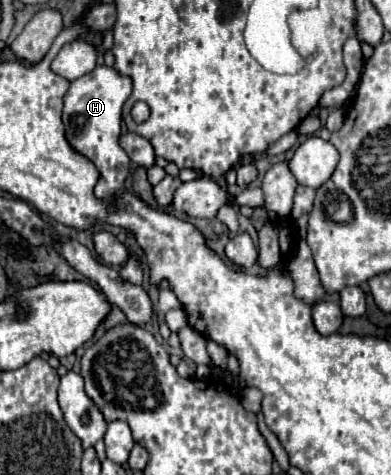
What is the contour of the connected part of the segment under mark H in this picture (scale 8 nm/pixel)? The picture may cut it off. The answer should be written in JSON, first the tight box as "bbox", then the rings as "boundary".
{"bbox":[64,65,132,199],"boundary":[[[96,65],[94,71],[70,83],[70,89],[64,97],[64,125],[66,139],[70,145],[88,157],[100,171],[100,181],[94,189],[96,197],[112,199],[116,191],[124,185],[130,173],[130,159],[124,149],[118,145],[120,127],[122,127],[122,105],[132,93],[132,79],[120,75],[114,67]]]}

